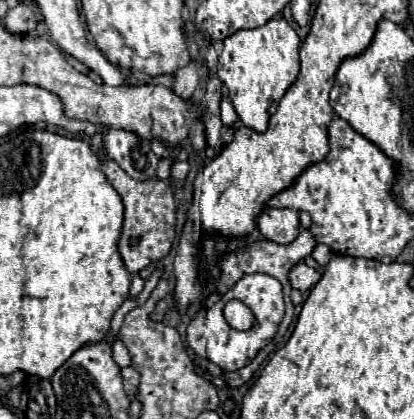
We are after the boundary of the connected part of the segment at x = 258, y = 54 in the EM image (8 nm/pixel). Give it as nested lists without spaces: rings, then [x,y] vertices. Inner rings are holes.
[[[273,18],[261,28],[239,30],[223,40],[223,54],[219,56],[217,76],[227,88],[227,96],[243,126],[265,132],[273,106],[285,96],[289,86],[299,76],[299,48],[301,40],[283,18]]]

